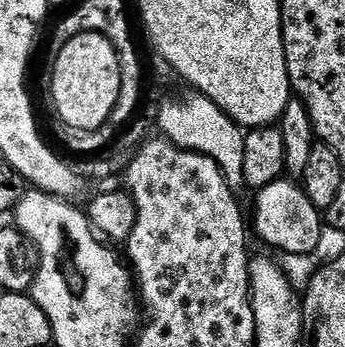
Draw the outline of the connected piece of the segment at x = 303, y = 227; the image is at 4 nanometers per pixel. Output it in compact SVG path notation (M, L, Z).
M288 179L273 182L272 185L257 190L254 203L252 229L268 245L282 251L284 255L313 256L320 248L321 233L324 230L321 211L312 205L305 190Z

